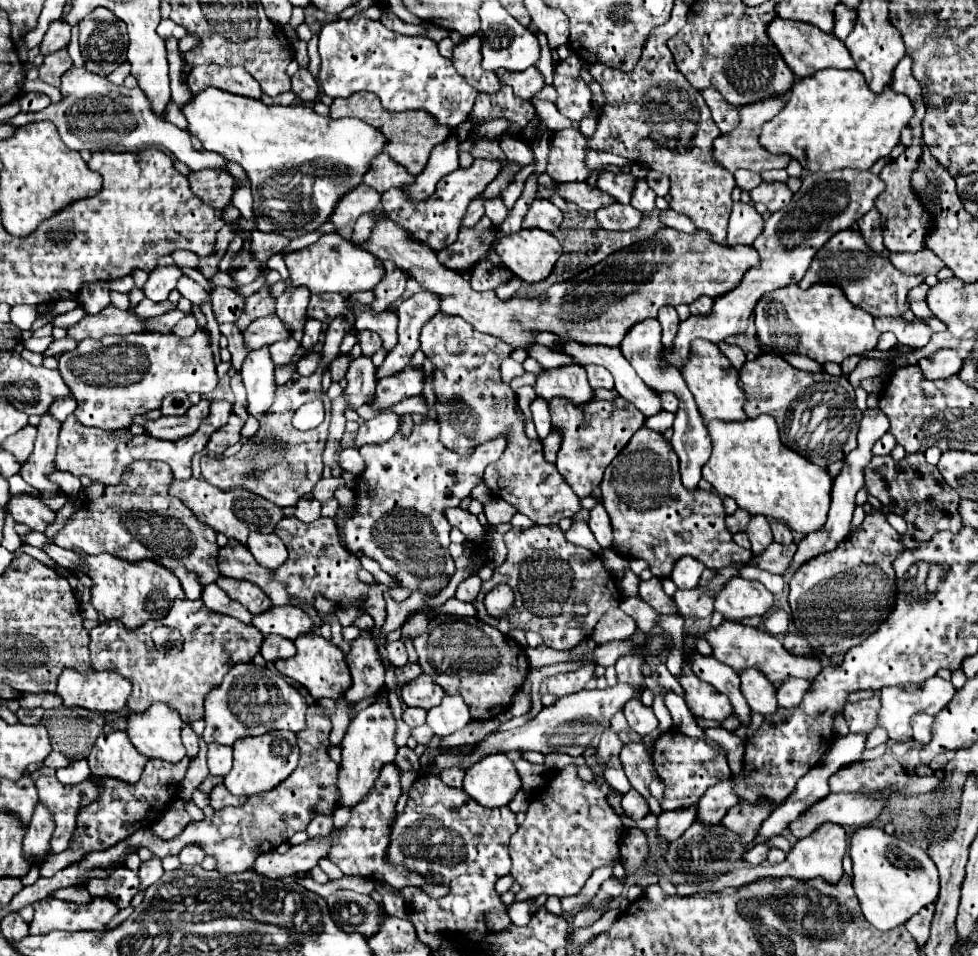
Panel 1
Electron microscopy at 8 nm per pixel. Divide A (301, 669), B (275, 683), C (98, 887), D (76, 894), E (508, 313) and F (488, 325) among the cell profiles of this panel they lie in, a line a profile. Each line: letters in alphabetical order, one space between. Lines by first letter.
A
B
C
D
E F

